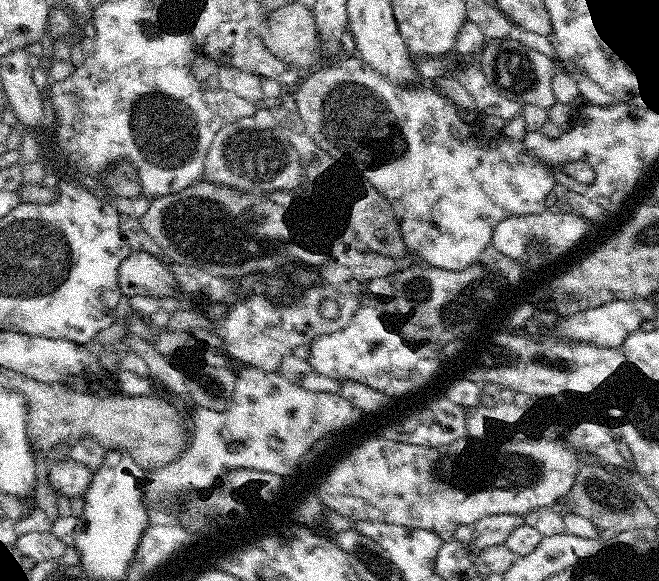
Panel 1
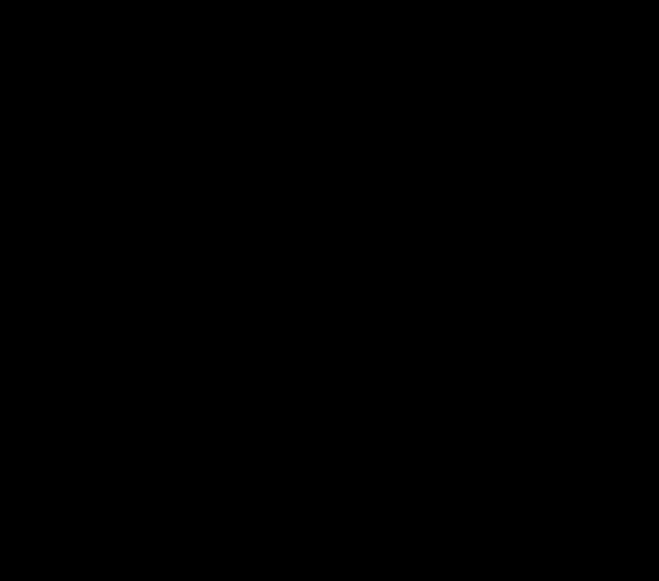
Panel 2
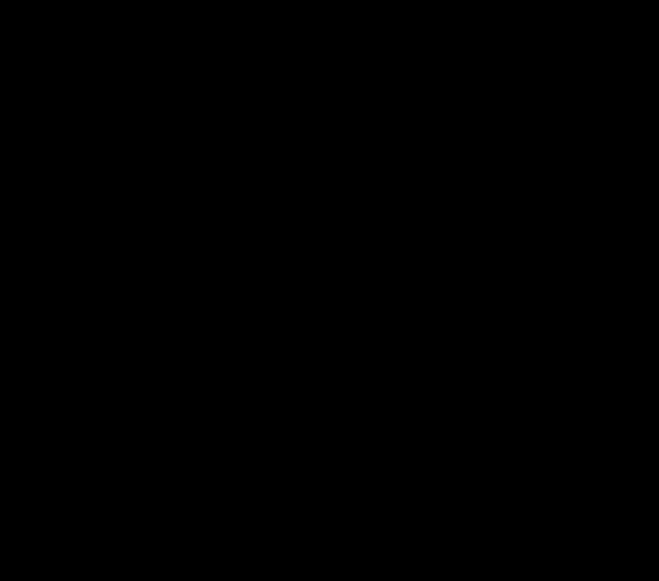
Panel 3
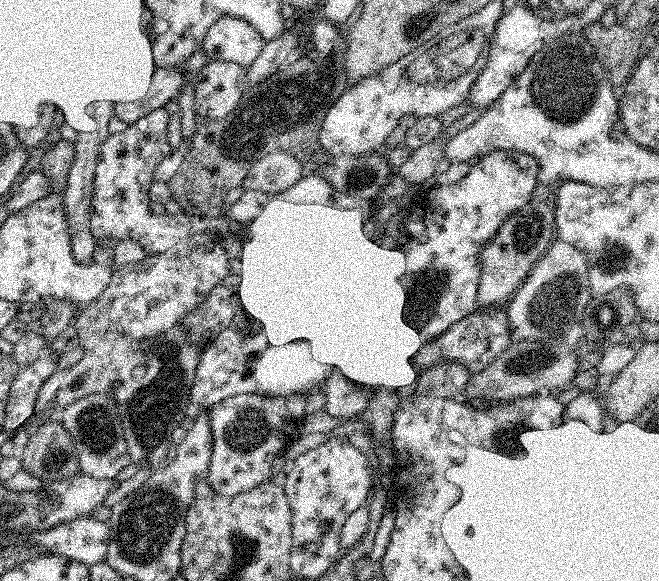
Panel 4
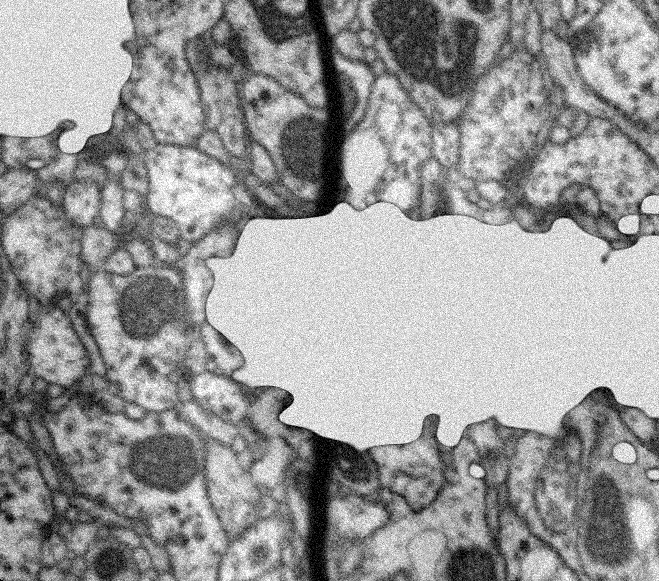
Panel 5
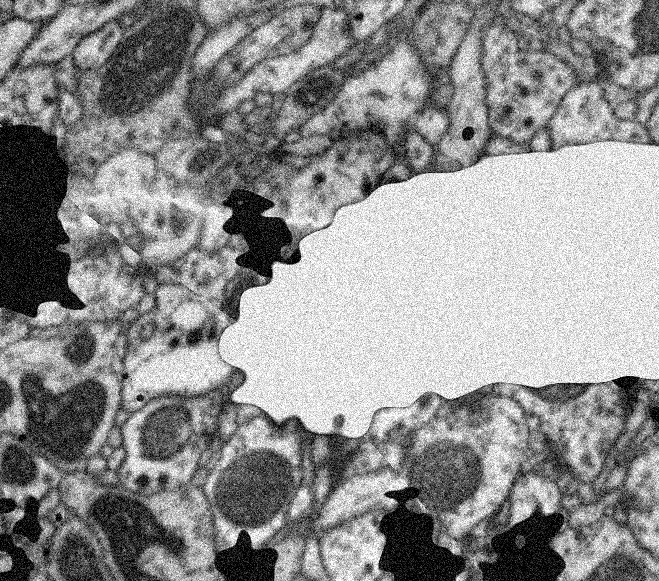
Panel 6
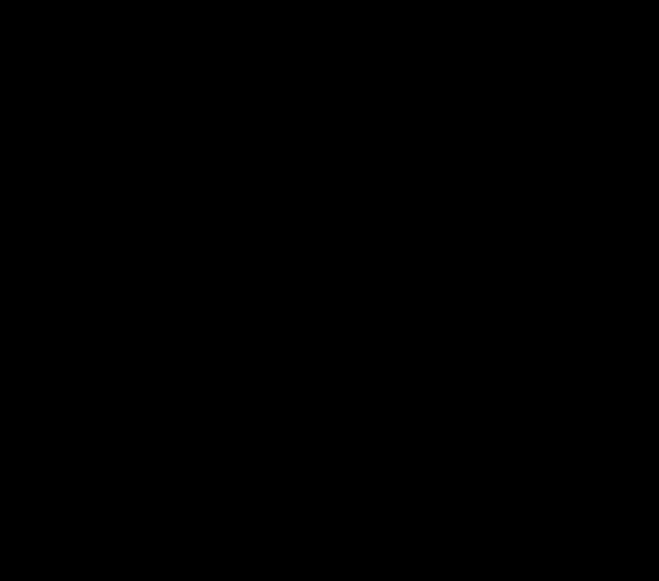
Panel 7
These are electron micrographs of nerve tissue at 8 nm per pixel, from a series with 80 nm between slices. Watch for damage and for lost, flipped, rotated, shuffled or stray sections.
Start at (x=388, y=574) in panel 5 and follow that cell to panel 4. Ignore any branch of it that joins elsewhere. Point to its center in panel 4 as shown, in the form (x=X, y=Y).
(x=561, y=111)

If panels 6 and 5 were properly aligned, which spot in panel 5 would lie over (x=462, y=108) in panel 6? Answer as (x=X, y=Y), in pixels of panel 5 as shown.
(x=382, y=570)

